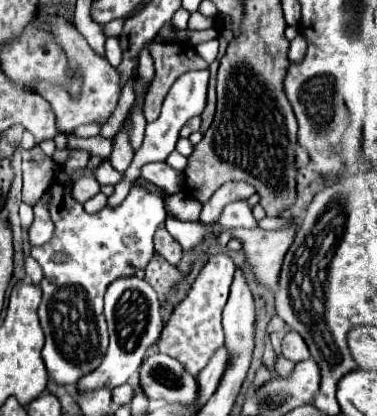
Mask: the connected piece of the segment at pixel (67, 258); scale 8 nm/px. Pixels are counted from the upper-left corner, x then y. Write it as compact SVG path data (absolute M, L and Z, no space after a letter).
M71 149L71 157L67 163L61 167L53 187L49 187L53 199L49 205L51 219L55 223L55 233L49 243L41 247L31 247L31 257L37 259L37 263L43 267L43 301L39 305L39 319L41 327L45 333L45 347L43 347L43 361L47 365L49 377L57 385L75 385L81 377L89 375L97 365L101 365L105 357L105 349L109 347L109 333L107 333L107 323L103 315L103 295L109 283L113 283L119 277L127 277L133 273L131 267L145 267L149 259L153 257L153 233L155 229L165 221L165 205L159 195L147 193L145 189L133 187L127 199L119 207L105 207L99 213L85 213L83 205L77 203L71 197L71 177L69 171L79 169L87 165L89 155L81 153L77 149Z

